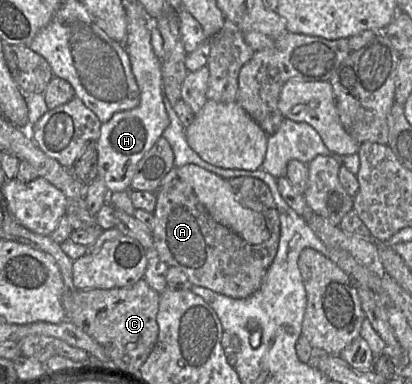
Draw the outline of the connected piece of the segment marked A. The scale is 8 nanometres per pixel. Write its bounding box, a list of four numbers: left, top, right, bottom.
[150,176,280,299]

